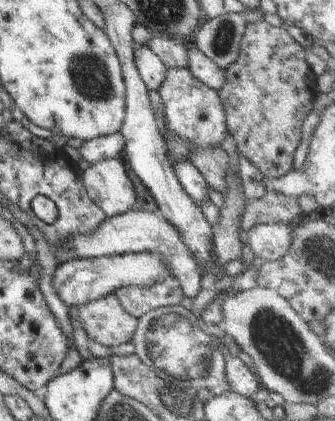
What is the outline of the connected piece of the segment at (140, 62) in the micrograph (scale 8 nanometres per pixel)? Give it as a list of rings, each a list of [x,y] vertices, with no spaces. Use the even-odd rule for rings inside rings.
[[[134,42],[132,50],[139,76],[147,87],[147,90],[158,91],[165,80],[166,66],[147,46]]]

